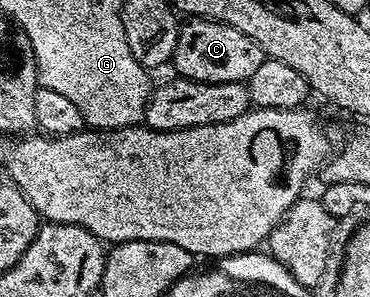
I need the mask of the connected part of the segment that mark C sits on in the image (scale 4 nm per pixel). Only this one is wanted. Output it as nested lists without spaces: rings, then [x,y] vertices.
[[[192,17],[180,25],[173,67],[175,66],[174,73],[178,77],[194,82],[246,83],[253,76],[253,72],[257,72],[264,57],[261,44],[237,32],[237,28],[224,22],[214,22],[212,18]]]

